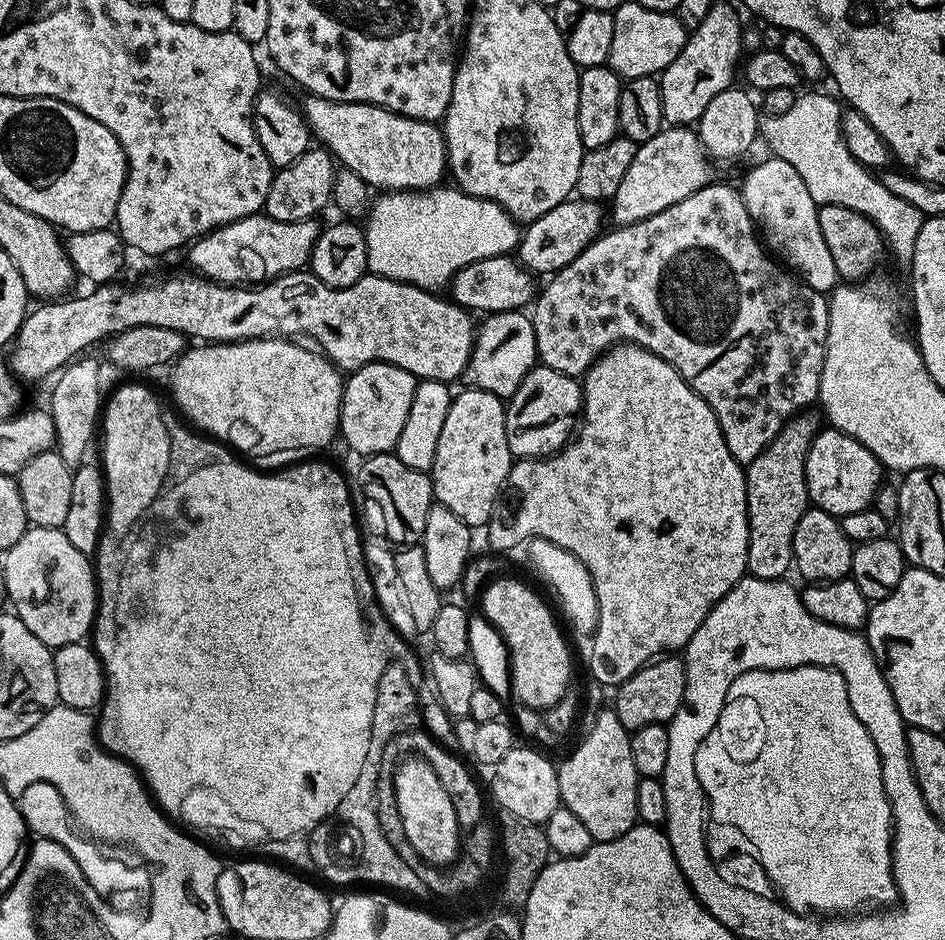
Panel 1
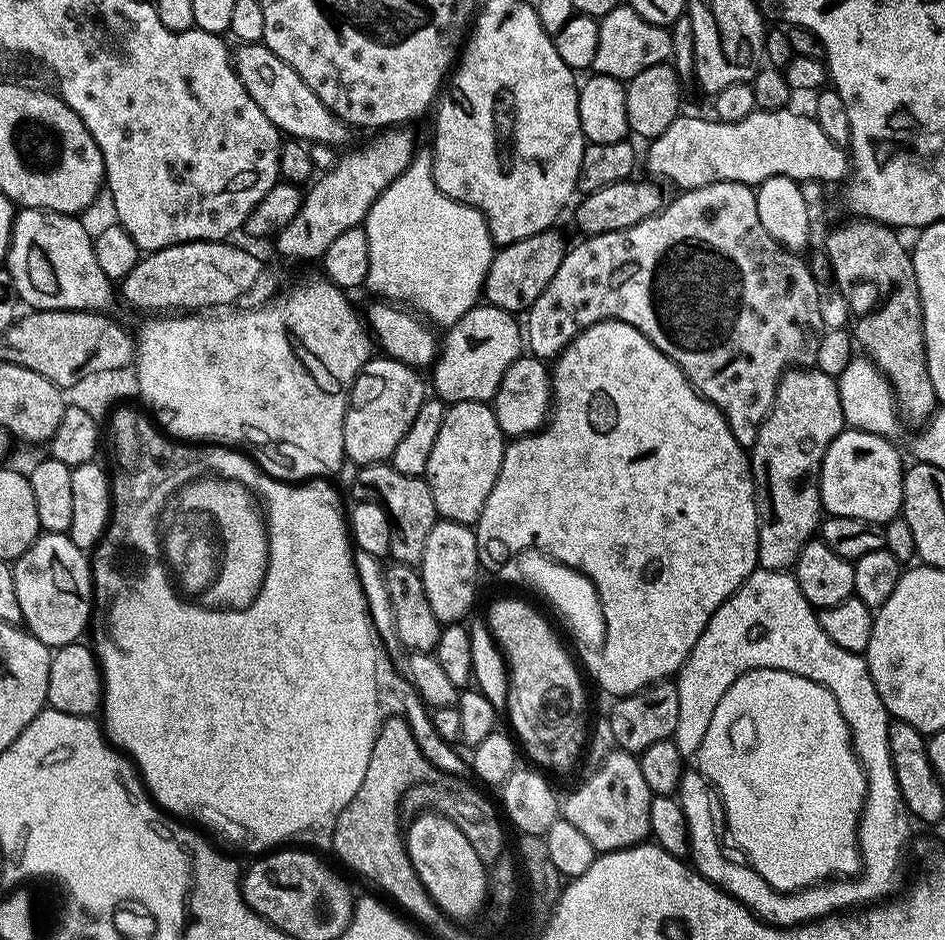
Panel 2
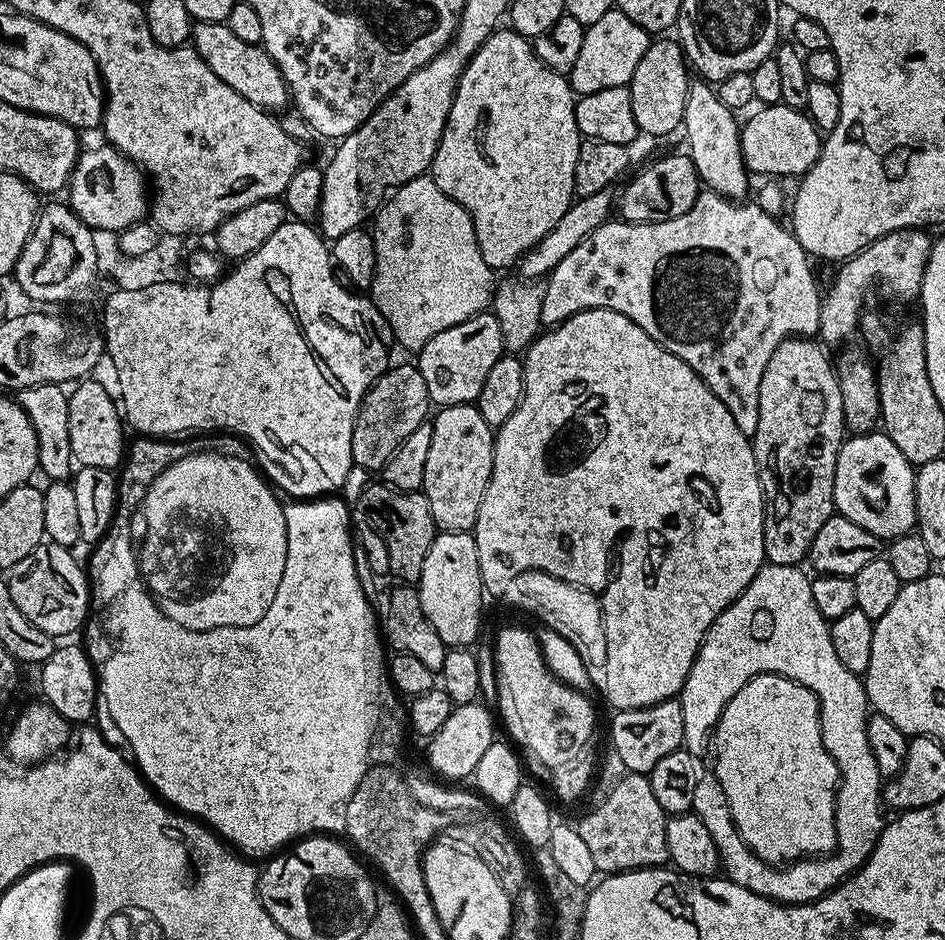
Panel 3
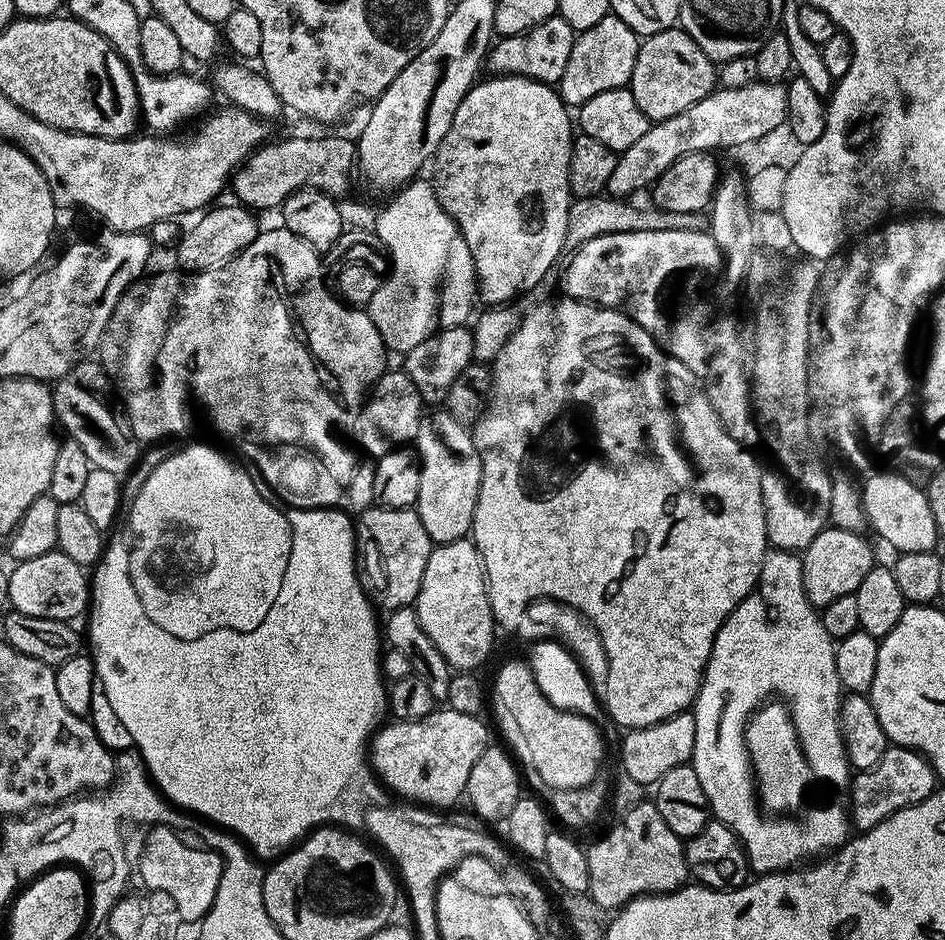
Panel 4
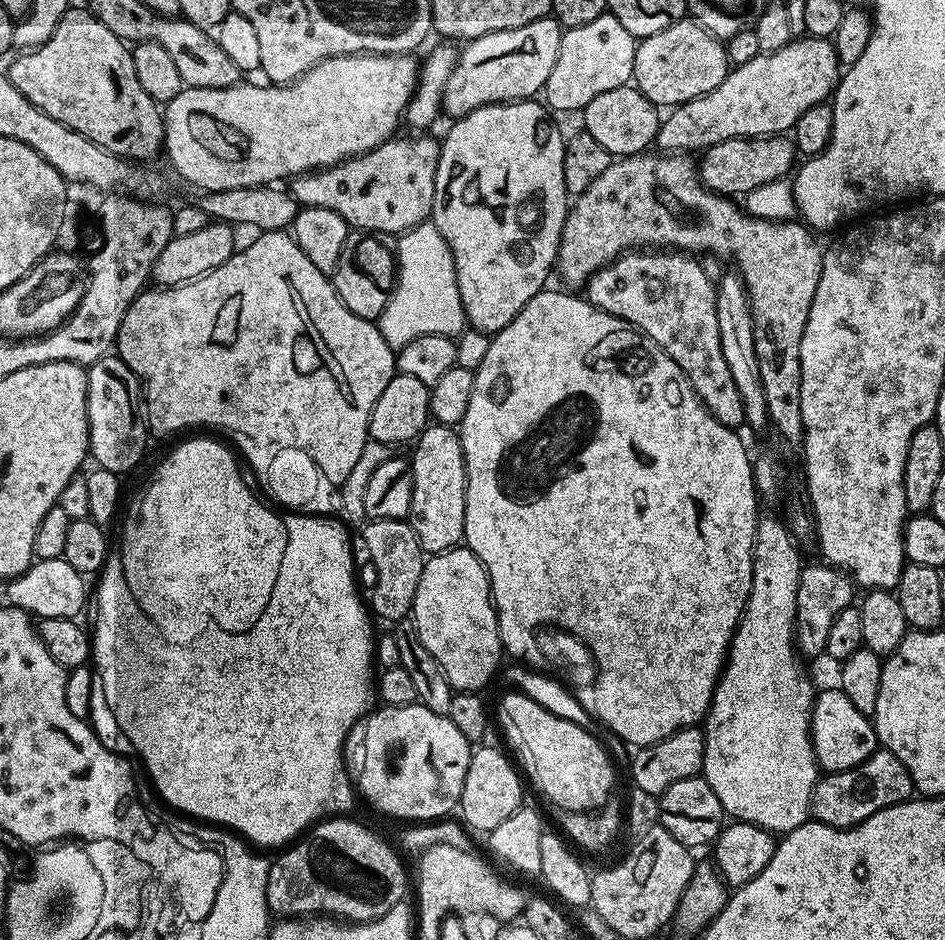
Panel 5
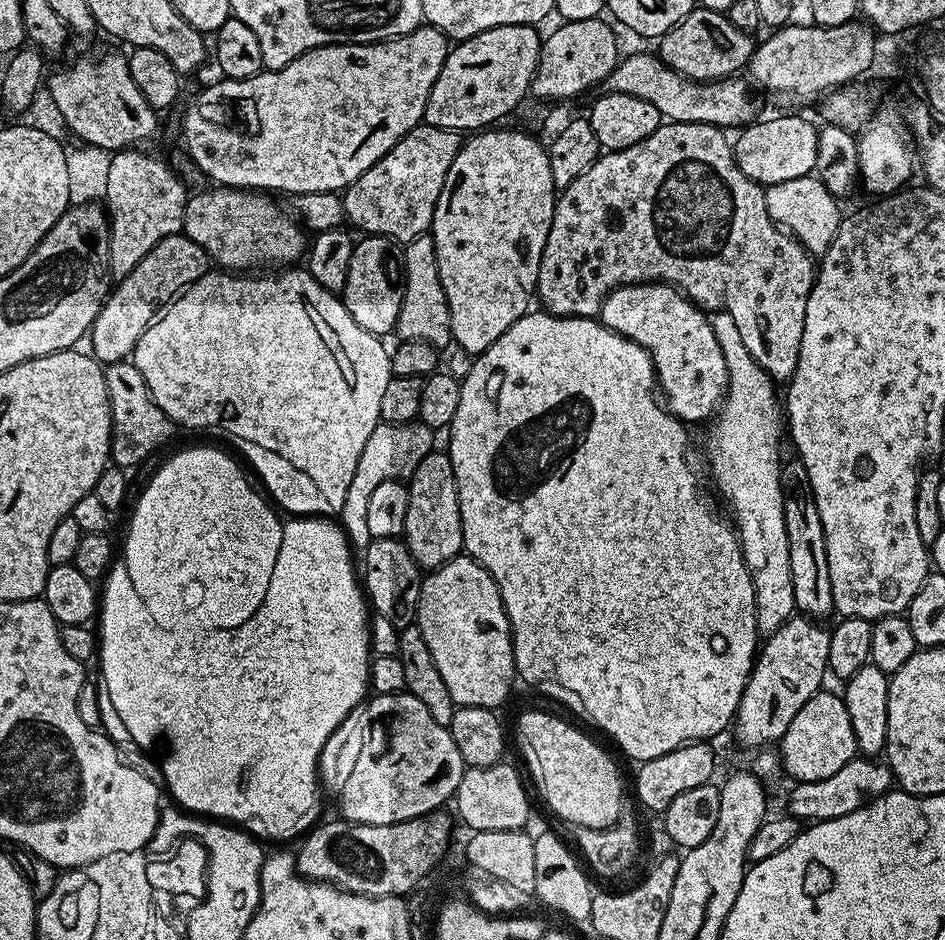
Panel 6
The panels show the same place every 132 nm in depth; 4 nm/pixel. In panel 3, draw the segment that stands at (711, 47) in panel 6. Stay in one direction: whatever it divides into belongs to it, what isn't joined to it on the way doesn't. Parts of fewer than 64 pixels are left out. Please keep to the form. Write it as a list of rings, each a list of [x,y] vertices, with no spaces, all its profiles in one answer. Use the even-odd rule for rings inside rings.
[[[656,38],[649,43],[634,78],[626,85],[630,90],[630,102],[634,105],[634,122],[638,122],[641,133],[648,136],[668,136],[684,122],[684,111],[690,83],[690,65],[683,48],[675,39]]]

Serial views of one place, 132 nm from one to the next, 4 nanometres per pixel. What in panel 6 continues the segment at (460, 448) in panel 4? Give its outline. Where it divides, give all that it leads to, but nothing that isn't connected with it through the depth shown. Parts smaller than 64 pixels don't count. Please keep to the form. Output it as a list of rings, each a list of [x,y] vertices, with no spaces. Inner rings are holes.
[[[433,450],[426,454],[410,479],[408,493],[410,510],[406,510],[406,526],[402,539],[408,545],[414,562],[421,569],[441,568],[455,556],[461,555],[464,546],[454,466],[447,451]]]

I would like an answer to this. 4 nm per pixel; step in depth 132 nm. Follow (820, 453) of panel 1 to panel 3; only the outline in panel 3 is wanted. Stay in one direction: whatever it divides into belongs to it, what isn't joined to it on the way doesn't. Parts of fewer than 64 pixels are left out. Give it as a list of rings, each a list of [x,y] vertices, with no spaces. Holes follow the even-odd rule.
[[[883,430],[864,432],[861,436],[849,435],[838,454],[838,466],[834,470],[834,498],[832,503],[835,511],[841,516],[850,518],[862,530],[870,530],[870,534],[879,536],[881,541],[887,542],[896,536],[913,531],[916,527],[916,468],[890,442],[890,438]]]

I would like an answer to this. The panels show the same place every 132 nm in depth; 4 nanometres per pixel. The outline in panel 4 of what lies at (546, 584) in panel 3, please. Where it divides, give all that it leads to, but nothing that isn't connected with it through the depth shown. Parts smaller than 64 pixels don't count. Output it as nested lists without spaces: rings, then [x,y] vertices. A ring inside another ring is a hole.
[[[534,600],[523,607],[514,618],[504,618],[500,621],[504,629],[527,642],[552,639],[563,644],[572,653],[584,670],[589,683],[598,692],[603,691],[606,678],[609,676],[609,659],[606,658],[605,647],[602,646],[601,636],[576,609],[557,600]]]

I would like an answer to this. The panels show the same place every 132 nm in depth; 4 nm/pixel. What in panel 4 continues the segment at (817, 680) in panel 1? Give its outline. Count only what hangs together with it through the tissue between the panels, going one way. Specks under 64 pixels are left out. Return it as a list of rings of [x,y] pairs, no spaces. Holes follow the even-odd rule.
[[[765,702],[748,718],[744,741],[752,760],[752,775],[756,781],[758,803],[768,814],[792,814],[804,800],[808,783],[814,777],[800,748],[800,739],[787,707],[780,702]]]

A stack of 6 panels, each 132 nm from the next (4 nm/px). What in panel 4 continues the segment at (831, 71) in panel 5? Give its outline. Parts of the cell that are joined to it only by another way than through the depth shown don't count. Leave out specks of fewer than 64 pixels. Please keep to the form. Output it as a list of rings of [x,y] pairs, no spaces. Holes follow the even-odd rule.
[[[757,82],[738,88],[717,87],[694,106],[682,110],[682,114],[649,123],[646,134],[642,134],[642,138],[638,138],[634,146],[617,155],[614,174],[610,174],[606,189],[607,195],[628,198],[632,196],[631,192],[640,192],[643,188],[651,189],[657,178],[686,154],[712,152],[716,148],[727,150],[750,139],[761,138],[787,121],[787,93],[787,87],[783,83]]]

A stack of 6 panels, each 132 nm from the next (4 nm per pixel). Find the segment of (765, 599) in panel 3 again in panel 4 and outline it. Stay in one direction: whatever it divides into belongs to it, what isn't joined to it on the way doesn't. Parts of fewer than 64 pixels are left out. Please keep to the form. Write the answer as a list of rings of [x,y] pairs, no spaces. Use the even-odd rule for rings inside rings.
[[[769,551],[760,567],[756,587],[728,615],[718,630],[710,658],[704,667],[704,676],[700,679],[700,688],[690,709],[694,714],[694,754],[690,763],[706,794],[709,813],[734,830],[746,850],[749,869],[756,876],[787,872],[813,858],[835,852],[850,838],[850,817],[842,794],[847,793],[850,787],[854,769],[848,763],[846,746],[840,733],[842,689],[838,670],[834,666],[835,653],[835,643],[832,636],[826,634],[826,626],[822,626],[820,612],[812,607],[804,593],[800,556],[795,552]],[[769,698],[779,698],[786,705],[812,775],[825,788],[824,804],[810,809],[801,820],[769,818],[758,803],[752,760],[744,741],[744,728],[748,725],[749,716]]]

